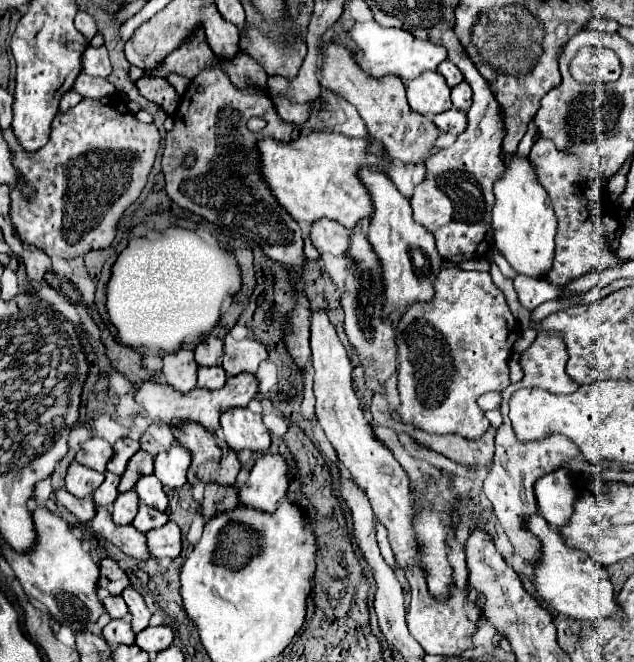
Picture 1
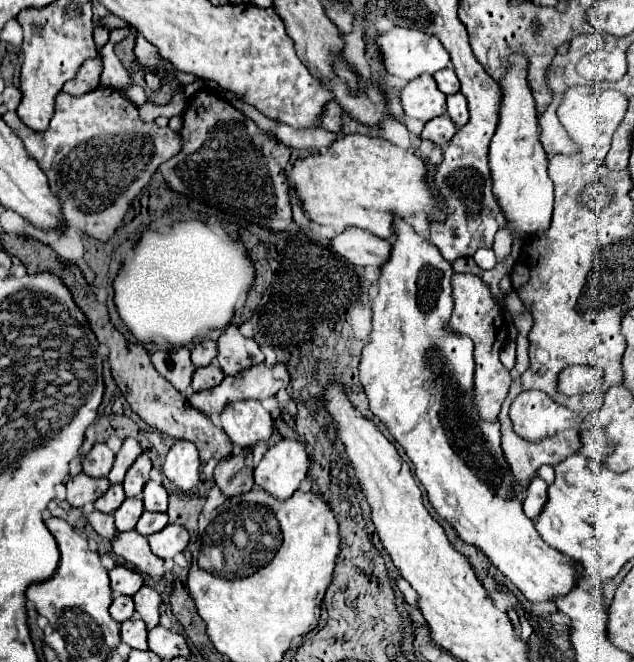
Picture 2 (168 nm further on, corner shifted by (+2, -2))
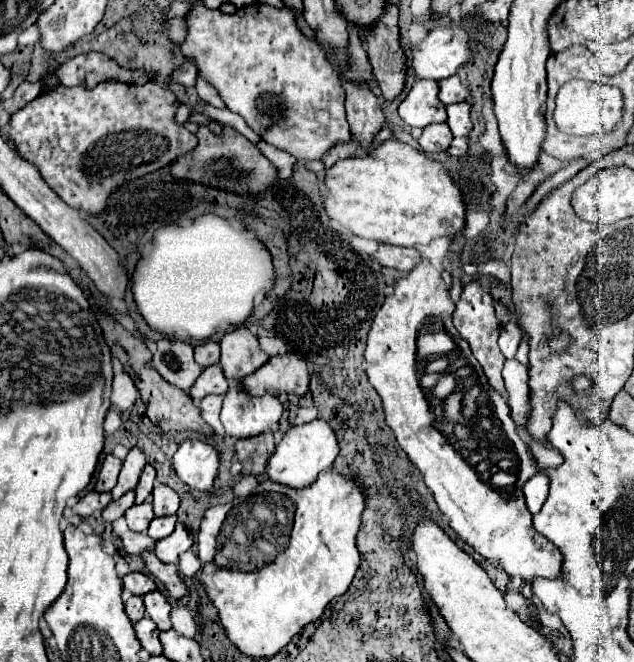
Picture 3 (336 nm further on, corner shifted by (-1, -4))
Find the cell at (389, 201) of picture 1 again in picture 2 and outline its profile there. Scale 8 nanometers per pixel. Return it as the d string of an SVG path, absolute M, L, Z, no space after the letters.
M396 220L394 222L396 228L396 236L392 240L392 252L390 252L390 260L382 266L382 276L378 282L378 296L372 302L372 332L370 332L370 342L362 348L362 360L360 360L360 382L366 390L366 396L370 400L370 410L380 418L380 422L390 430L390 434L394 436L394 440L406 450L408 458L414 462L414 472L418 476L418 480L422 482L422 486L428 492L428 500L432 504L432 508L436 510L436 514L446 520L456 532L458 536L466 542L476 546L480 552L484 552L484 556L524 594L526 600L530 602L552 602L554 596L564 596L564 592L570 592L570 588L574 588L576 578L578 578L578 570L580 566L576 562L572 562L568 556L564 556L562 552L554 550L552 546L548 546L540 534L534 528L534 522L530 518L524 516L522 512L522 498L518 498L518 494L514 492L514 476L510 472L510 466L504 458L504 452L500 448L500 422L488 422L482 420L478 416L478 410L474 410L472 406L472 396L474 396L474 356L472 356L472 340L464 334L454 332L448 322L450 322L450 314L454 308L454 300L452 300L452 286L450 286L450 278L452 278L452 266L448 260L442 258L442 254L438 252L438 248L430 242L426 242L424 238L420 238L404 220Z

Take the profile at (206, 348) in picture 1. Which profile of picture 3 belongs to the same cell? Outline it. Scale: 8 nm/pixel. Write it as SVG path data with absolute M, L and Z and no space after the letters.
M207 340L207 342L201 342L201 344L195 346L195 362L201 368L207 368L207 366L217 364L219 362L219 356L221 356L219 344L213 342L213 340Z

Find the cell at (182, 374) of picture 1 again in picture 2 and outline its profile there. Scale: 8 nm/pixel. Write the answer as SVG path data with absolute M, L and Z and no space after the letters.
M186 346L176 348L176 352L156 350L150 354L150 360L160 376L164 376L176 390L186 392L192 382L196 366L190 360L190 350Z

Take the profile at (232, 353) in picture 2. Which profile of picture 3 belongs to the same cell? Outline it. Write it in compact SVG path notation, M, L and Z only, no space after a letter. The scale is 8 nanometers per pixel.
M239 326L221 340L221 368L227 380L243 380L261 368L269 356L261 350L249 328Z

